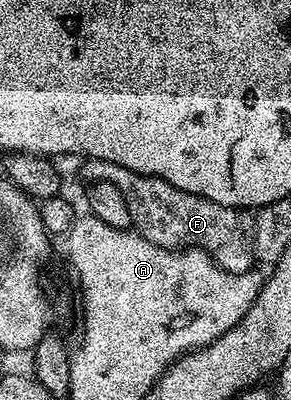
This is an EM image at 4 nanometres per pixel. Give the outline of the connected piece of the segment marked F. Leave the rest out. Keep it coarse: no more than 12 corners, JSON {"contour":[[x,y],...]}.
{"contour":[[82,163],[84,182],[125,195],[134,232],[252,272],[255,214],[121,163]]}

